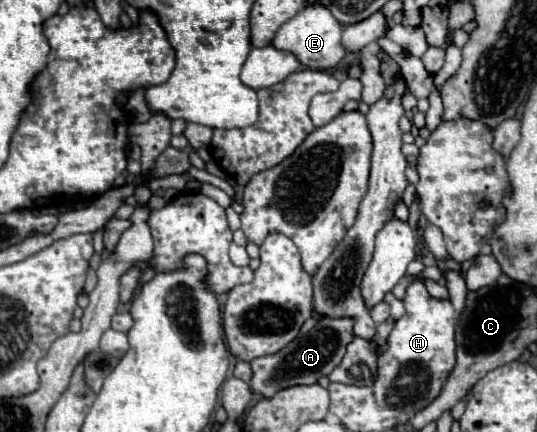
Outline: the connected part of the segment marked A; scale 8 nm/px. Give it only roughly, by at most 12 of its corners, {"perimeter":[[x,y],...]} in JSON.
{"perimeter":[[322,318],[278,354],[254,358],[264,398],[328,376],[354,340],[354,318]]}

